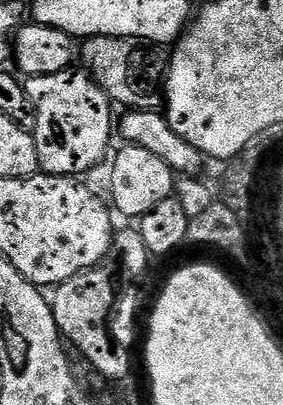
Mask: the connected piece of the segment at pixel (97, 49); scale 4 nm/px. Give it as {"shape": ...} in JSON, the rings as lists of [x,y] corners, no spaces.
{"shape":[[[93,37],[86,40],[81,47],[81,63],[84,68],[97,81],[99,88],[111,98],[112,104],[123,106],[123,109],[133,111],[162,112],[165,107],[165,80],[169,66],[165,55],[153,43],[146,43],[143,39],[133,37]]]}

